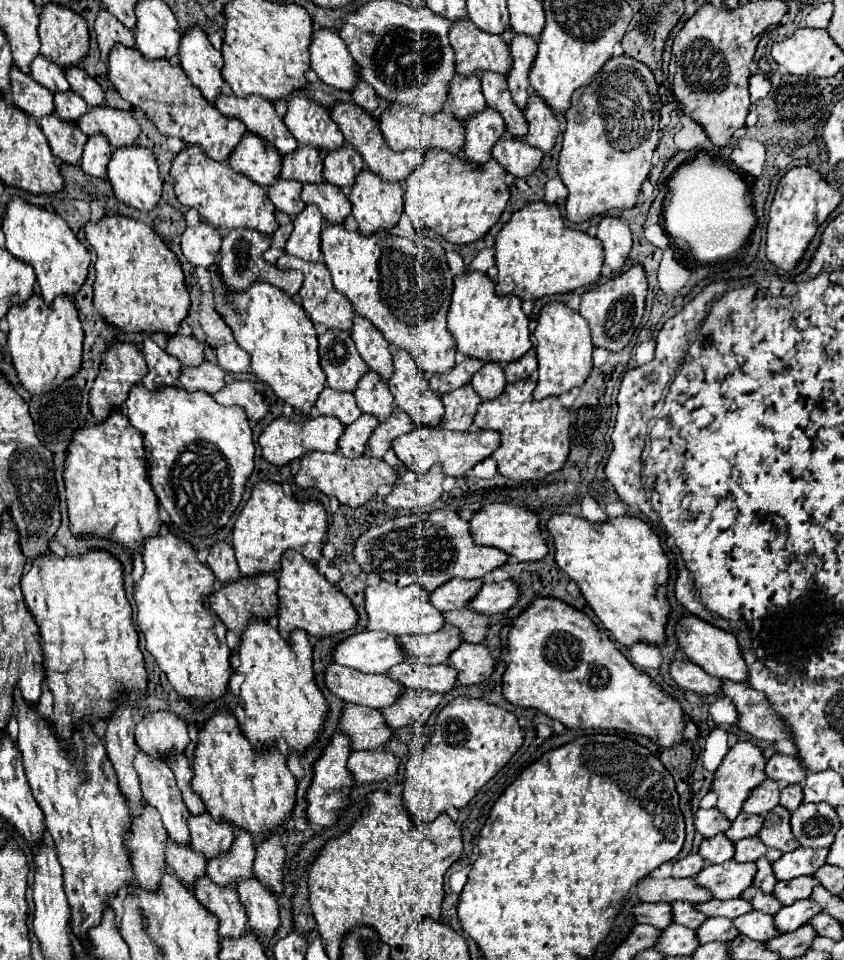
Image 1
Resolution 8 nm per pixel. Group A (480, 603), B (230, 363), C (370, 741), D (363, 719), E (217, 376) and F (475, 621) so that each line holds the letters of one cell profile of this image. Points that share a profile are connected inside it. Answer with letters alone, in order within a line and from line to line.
A
B
C D
E
F

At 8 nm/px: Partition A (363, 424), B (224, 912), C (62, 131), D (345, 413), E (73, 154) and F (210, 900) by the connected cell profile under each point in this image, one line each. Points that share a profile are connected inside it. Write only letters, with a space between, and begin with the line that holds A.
A
B F
C E
D

